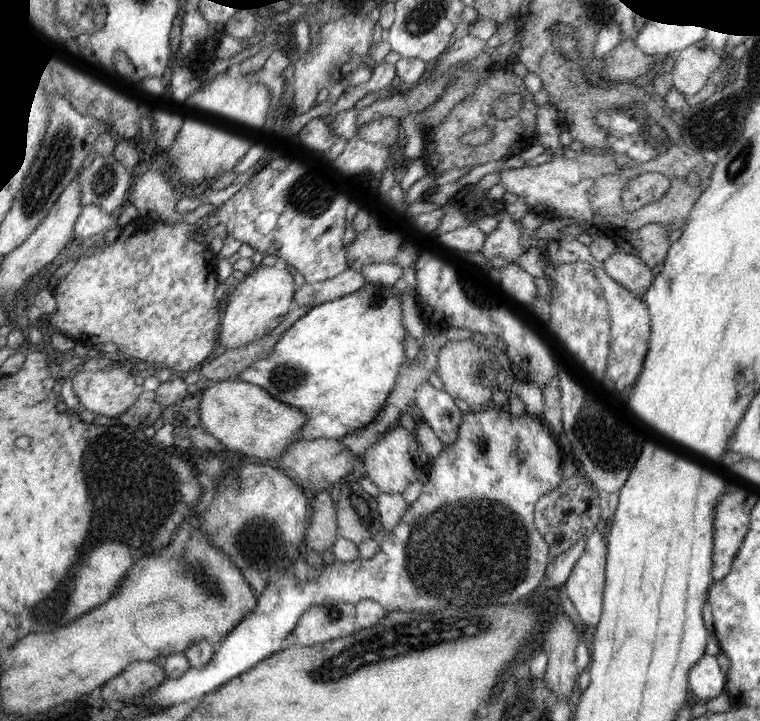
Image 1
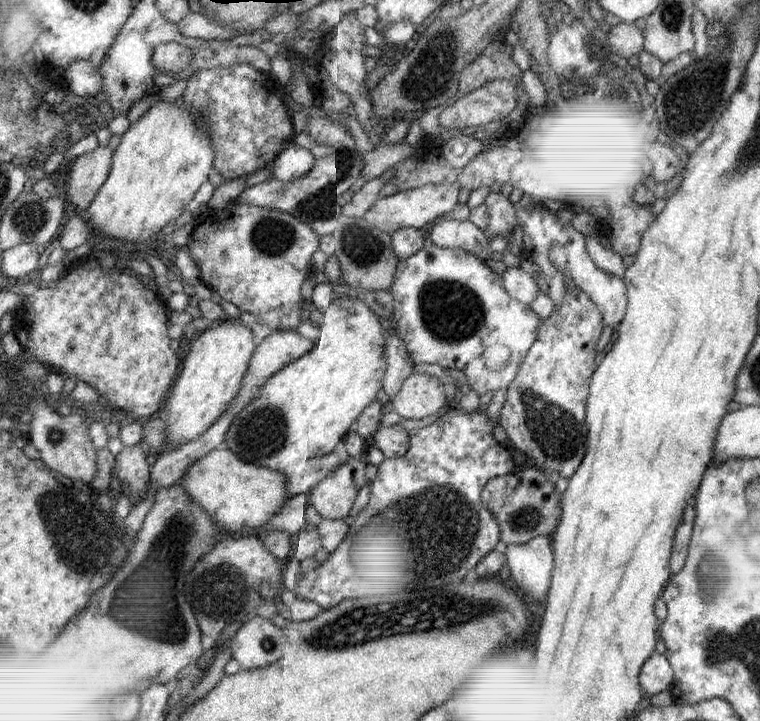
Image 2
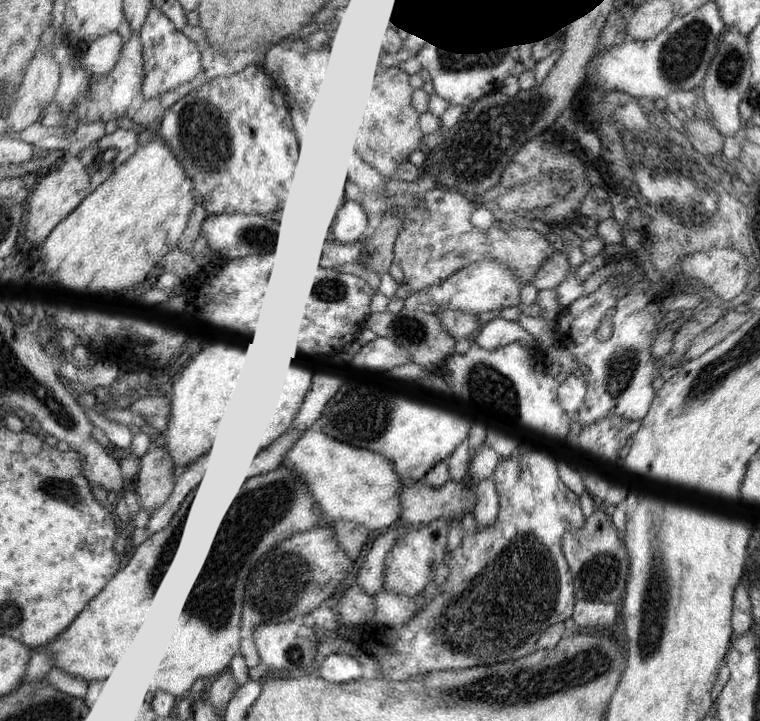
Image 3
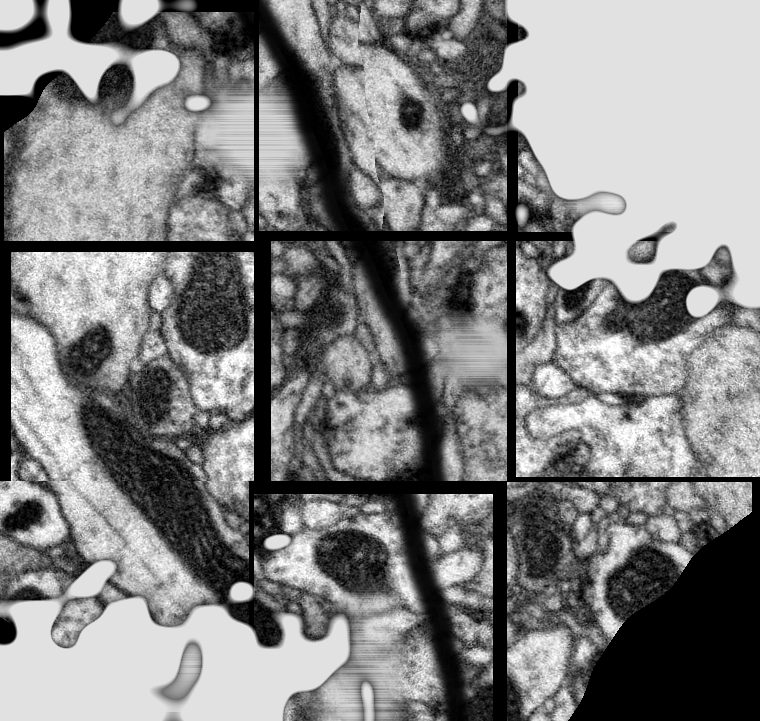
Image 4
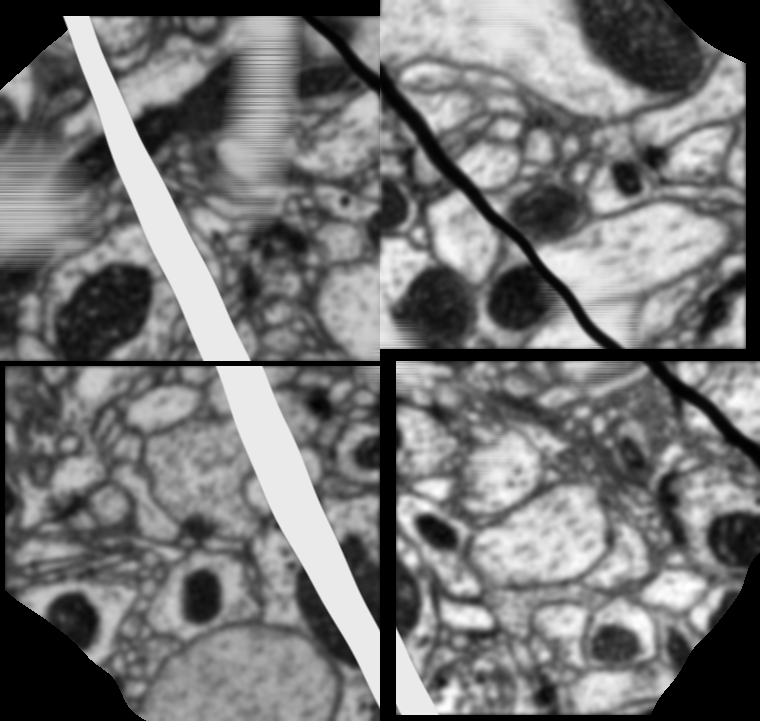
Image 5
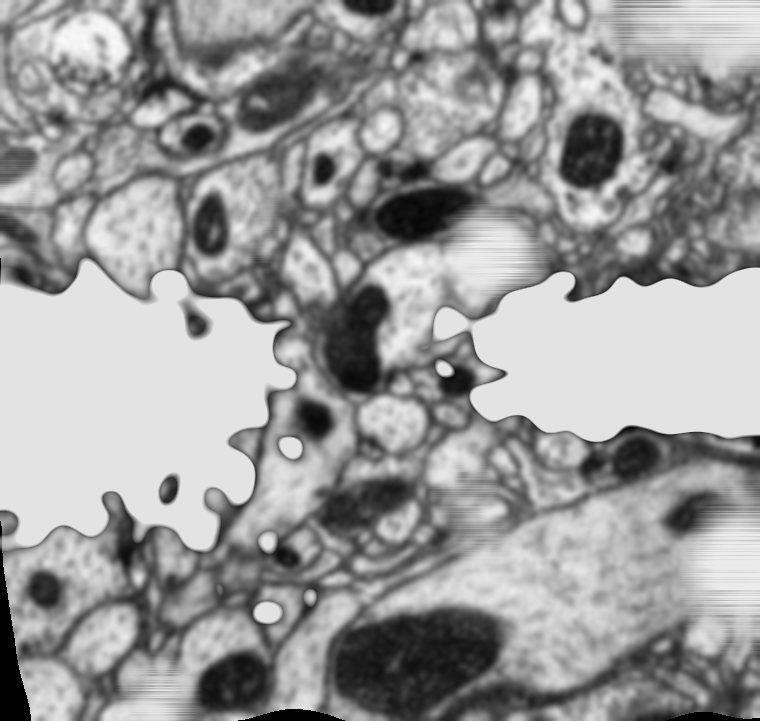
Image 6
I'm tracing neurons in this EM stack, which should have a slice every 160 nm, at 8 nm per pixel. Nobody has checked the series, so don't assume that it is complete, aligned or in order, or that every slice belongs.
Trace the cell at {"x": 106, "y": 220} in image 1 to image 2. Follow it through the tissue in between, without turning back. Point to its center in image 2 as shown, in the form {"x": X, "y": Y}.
{"x": 21, "y": 263}

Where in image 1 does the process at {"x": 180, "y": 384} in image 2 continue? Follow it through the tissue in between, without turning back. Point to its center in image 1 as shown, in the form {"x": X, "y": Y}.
{"x": 260, "y": 304}

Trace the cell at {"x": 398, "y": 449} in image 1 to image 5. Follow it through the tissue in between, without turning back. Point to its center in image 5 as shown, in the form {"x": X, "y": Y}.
{"x": 479, "y": 165}

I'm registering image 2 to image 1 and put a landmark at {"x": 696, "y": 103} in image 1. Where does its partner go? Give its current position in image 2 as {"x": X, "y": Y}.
{"x": 663, "y": 74}

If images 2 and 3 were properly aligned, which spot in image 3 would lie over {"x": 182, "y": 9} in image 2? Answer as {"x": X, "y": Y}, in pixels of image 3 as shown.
{"x": 196, "y": 6}

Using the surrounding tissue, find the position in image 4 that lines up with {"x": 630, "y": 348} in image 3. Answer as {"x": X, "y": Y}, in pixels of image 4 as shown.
{"x": 351, "y": 566}

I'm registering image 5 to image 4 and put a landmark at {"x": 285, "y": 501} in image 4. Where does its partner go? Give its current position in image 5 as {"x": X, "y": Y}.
{"x": 233, "y": 209}

